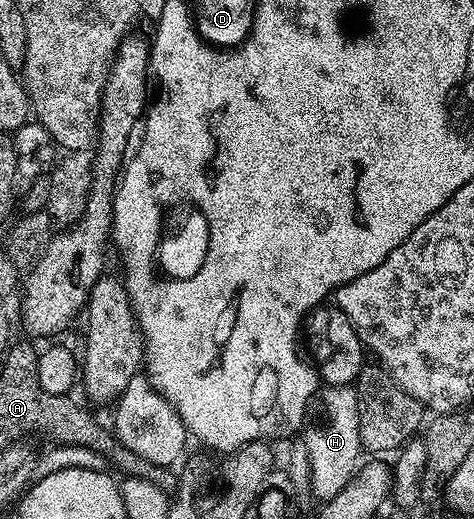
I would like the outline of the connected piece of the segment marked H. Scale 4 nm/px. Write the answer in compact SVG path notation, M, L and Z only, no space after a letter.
M353 385L326 386L321 391L321 398L322 419L315 426L305 427L304 445L310 461L310 494L329 500L335 498L358 473L358 457L363 457L364 451L360 440L357 389Z

